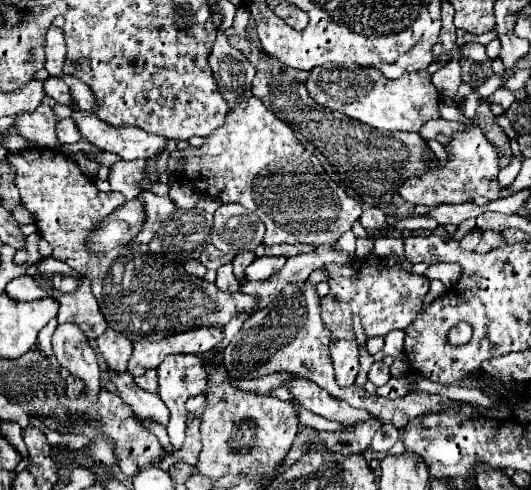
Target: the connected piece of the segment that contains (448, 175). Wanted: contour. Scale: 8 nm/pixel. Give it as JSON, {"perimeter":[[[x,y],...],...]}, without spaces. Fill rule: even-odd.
{"perimeter":[[[469,125],[465,131],[455,131],[449,145],[445,145],[445,151],[449,153],[449,163],[445,169],[427,171],[427,175],[409,179],[399,187],[399,195],[413,203],[413,205],[425,205],[435,207],[441,203],[465,203],[473,201],[473,195],[483,195],[487,199],[499,199],[501,187],[497,185],[497,151],[495,147],[485,139],[483,131],[477,125]]]}

